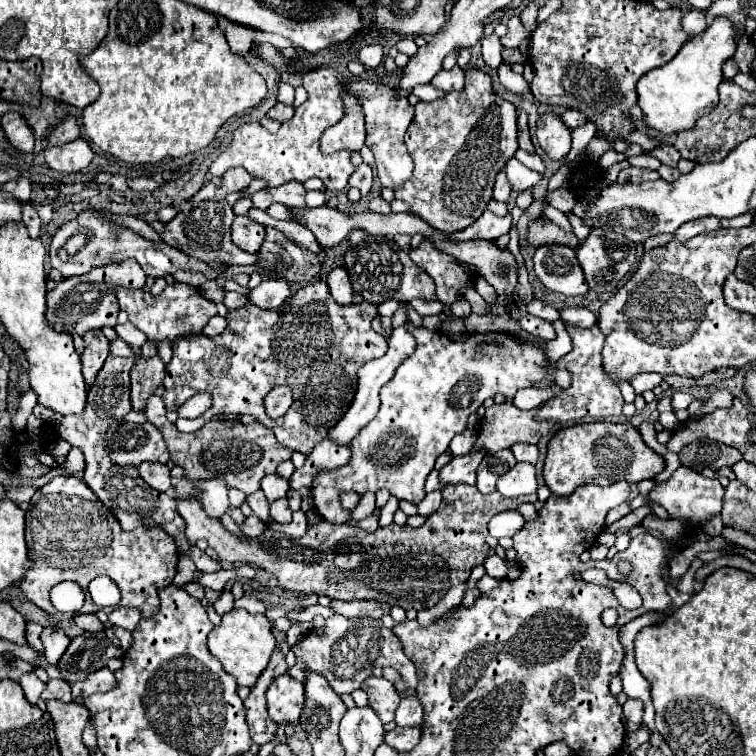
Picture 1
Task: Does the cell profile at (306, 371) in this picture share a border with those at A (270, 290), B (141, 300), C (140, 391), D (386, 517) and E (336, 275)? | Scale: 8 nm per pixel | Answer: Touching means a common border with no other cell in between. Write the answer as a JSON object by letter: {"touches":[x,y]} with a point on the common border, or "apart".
{"A":{"touches":[269,309]},"B":{"touches":[195,333]},"C":{"touches":[164,374]},"D":"apart","E":{"touches":[333,297]}}

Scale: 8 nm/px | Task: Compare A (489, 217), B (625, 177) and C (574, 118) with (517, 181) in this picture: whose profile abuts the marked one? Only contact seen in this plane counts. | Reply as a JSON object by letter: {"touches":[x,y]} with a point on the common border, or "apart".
{"A":"apart","B":"apart","C":"apart"}

